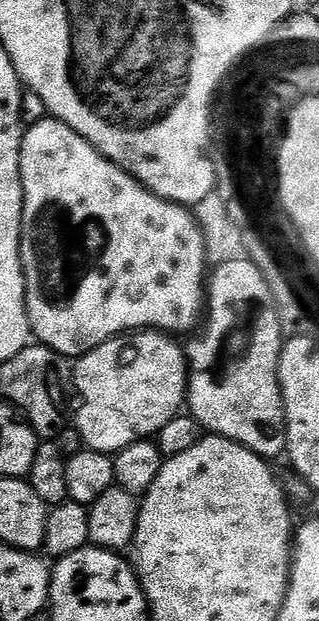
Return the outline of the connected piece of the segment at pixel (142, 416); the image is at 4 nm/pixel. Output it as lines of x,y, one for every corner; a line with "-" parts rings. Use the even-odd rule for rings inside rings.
146,328
138,332
125,332
102,346
79,357
72,368
74,392
80,395
80,409
75,409
76,428
84,439
83,447
93,452
115,454
139,440
159,437
162,426
181,415
188,394
188,362
185,349
175,335

